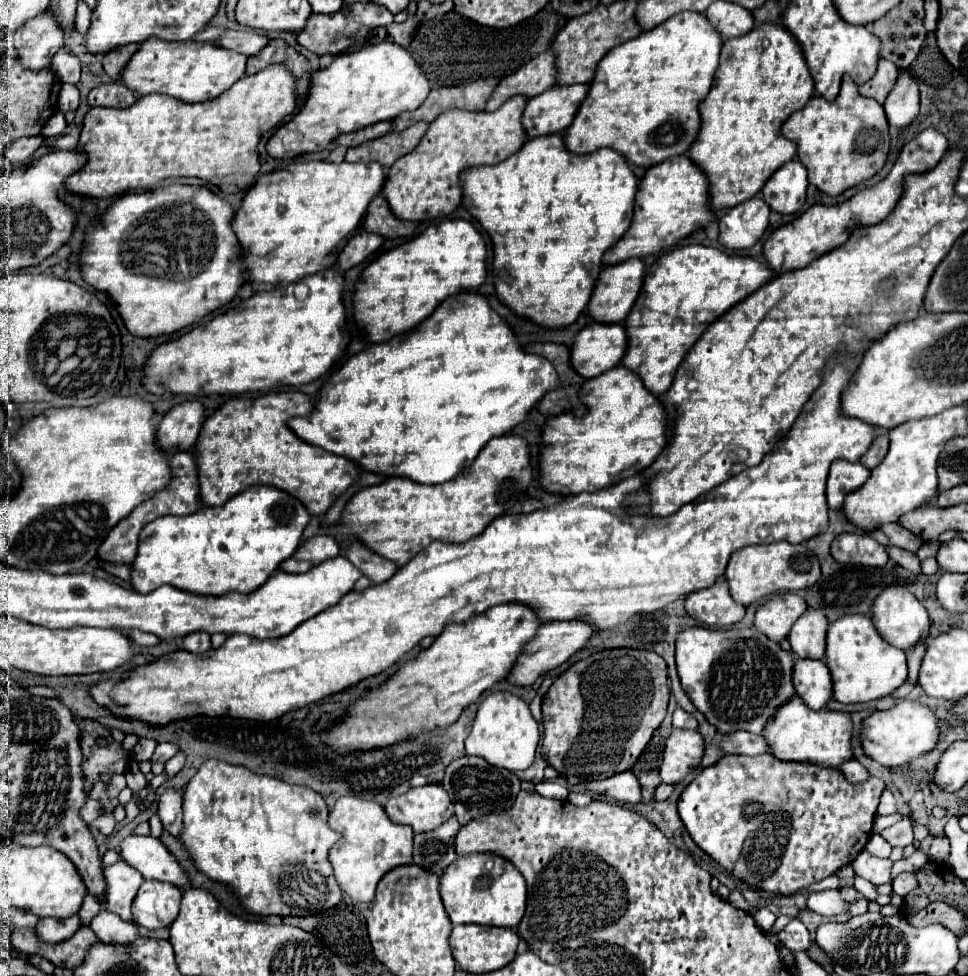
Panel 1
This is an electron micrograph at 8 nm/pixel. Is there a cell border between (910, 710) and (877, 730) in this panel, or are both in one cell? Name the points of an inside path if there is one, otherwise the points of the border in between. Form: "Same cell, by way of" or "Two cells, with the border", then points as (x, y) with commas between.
Same cell, by way of (896, 720)

